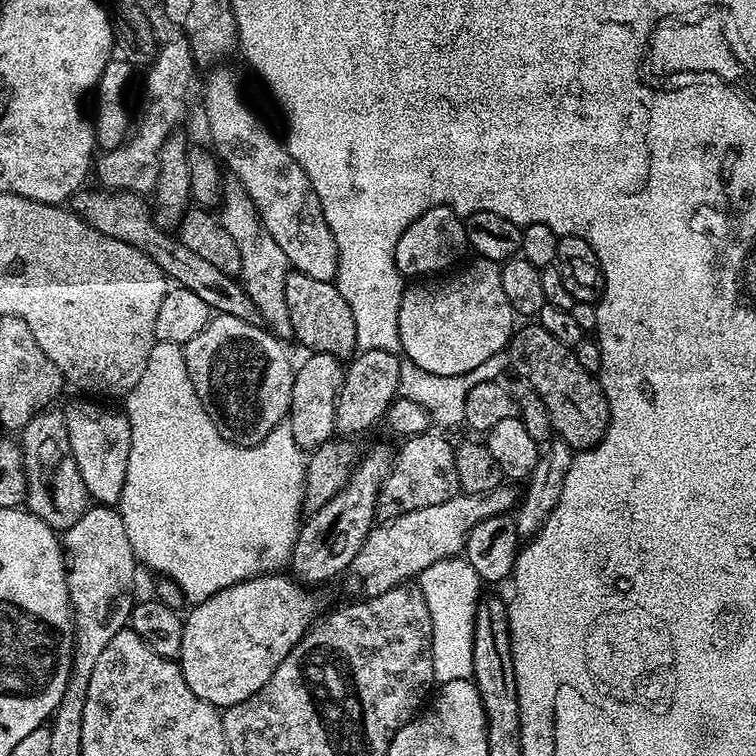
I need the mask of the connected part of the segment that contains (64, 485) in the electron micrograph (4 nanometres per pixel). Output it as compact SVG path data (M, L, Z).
M60 410L39 412L26 427L22 429L22 451L24 453L24 473L28 483L26 497L27 511L33 512L46 526L56 529L62 534L90 506L90 497L82 482L82 474L78 474L78 462L74 462L70 450L70 434L64 421L64 413Z

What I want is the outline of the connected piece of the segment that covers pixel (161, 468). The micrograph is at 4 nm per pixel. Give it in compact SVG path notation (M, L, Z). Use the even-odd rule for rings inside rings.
M157 340L150 350L150 358L146 361L146 370L142 378L138 378L138 386L126 397L126 415L132 427L132 445L130 446L130 458L126 466L126 482L122 486L122 498L118 505L118 511L122 522L126 526L126 538L130 538L130 546L134 550L137 561L144 564L152 572L157 572L157 577L173 580L180 587L185 601L199 602L218 594L218 590L226 590L243 580L249 580L255 576L266 576L279 573L289 567L292 559L292 547L296 541L296 534L302 523L304 512L304 466L306 452L294 442L294 434L287 423L277 426L260 444L247 448L231 444L226 438L218 434L218 426L206 414L206 406L198 398L194 386L188 377L186 362L184 361L184 349L174 342L162 342Z

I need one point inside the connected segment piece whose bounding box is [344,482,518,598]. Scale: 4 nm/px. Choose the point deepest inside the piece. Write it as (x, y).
(395, 551)

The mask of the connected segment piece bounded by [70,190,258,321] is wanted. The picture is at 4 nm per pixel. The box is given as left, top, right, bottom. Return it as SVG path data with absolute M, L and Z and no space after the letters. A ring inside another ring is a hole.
M81 190L70 201L71 211L75 212L102 234L110 238L118 238L118 242L126 242L146 253L153 262L163 270L169 281L179 287L190 290L190 294L198 294L202 302L216 314L230 314L234 318L255 321L258 313L254 302L250 302L250 294L244 292L244 285L235 276L222 274L206 258L193 254L180 239L169 229L156 223L153 213L144 205L145 197L135 192L88 192Z

